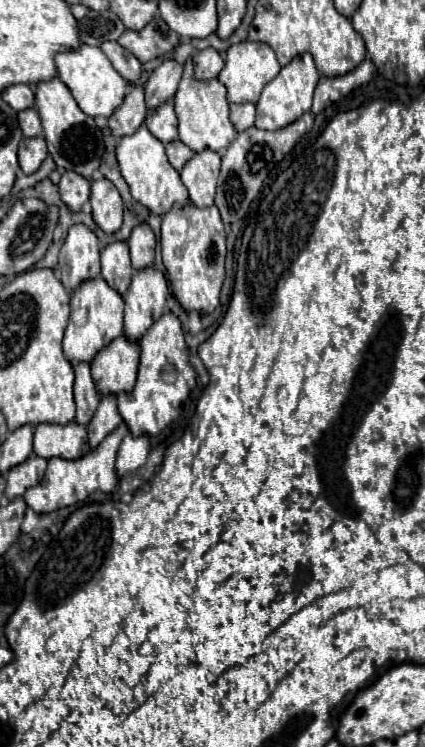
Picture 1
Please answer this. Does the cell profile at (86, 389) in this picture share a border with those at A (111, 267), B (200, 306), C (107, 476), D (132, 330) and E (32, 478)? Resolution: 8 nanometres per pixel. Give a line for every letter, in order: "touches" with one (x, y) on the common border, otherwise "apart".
A: apart
B: apart
C: apart
D: apart
E: apart

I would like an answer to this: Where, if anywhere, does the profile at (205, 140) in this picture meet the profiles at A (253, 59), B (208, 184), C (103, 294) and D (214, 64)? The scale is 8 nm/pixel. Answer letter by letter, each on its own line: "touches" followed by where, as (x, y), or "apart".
A: touches (225, 88)
B: touches (209, 150)
C: apart
D: touches (195, 77)

